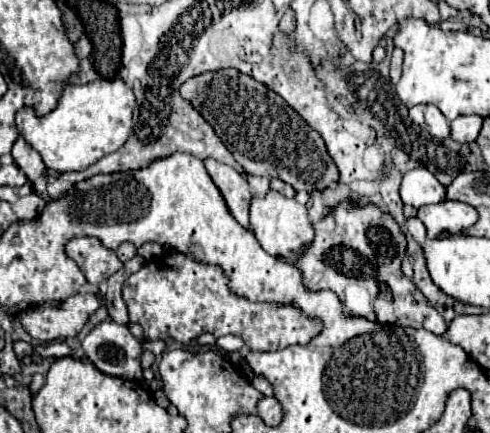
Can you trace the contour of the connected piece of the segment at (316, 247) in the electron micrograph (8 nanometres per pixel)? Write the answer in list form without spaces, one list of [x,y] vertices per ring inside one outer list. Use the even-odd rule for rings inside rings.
[[[342,203],[328,217],[312,225],[316,233],[312,245],[306,247],[298,261],[288,261],[302,271],[304,285],[310,291],[320,291],[328,287],[340,297],[346,315],[372,319],[372,287],[386,287],[382,291],[386,291],[386,295],[394,301],[398,325],[426,329],[434,335],[446,333],[448,323],[434,307],[426,305],[426,297],[422,297],[422,293],[400,269],[402,257],[406,253],[406,239],[388,213],[382,213],[378,207],[370,205],[358,207],[354,203]]]

